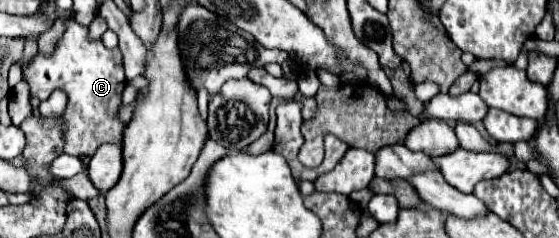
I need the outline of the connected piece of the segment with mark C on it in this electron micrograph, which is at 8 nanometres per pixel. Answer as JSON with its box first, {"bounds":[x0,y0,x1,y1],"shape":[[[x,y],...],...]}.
{"bounds":[24,18,126,158],"shape":[[[72,18],[66,22],[66,32],[58,42],[54,54],[36,56],[30,68],[24,70],[24,78],[30,84],[30,92],[40,100],[46,100],[54,90],[68,94],[63,118],[65,121],[64,152],[78,158],[90,158],[100,144],[122,144],[124,124],[120,124],[118,110],[122,104],[122,92],[126,76],[122,68],[122,54],[118,48],[106,48],[102,40],[88,40],[88,28],[80,26]]]}

